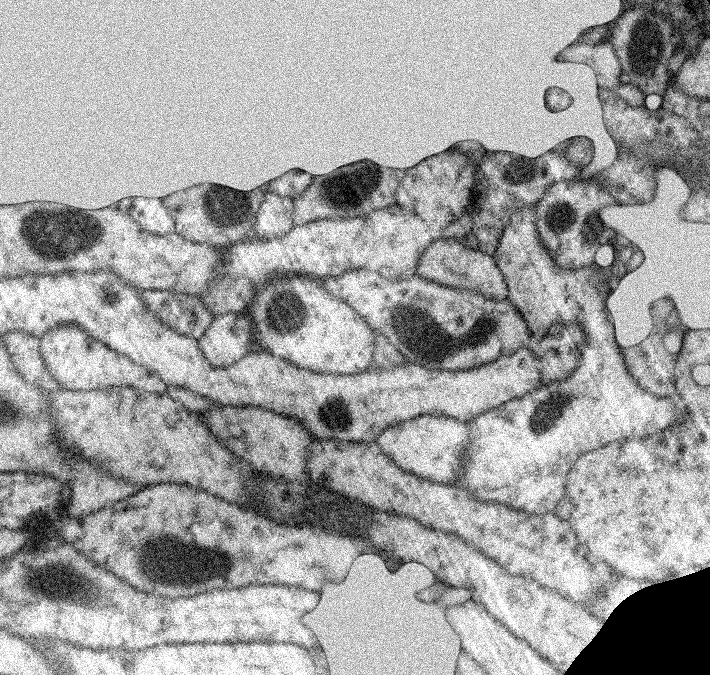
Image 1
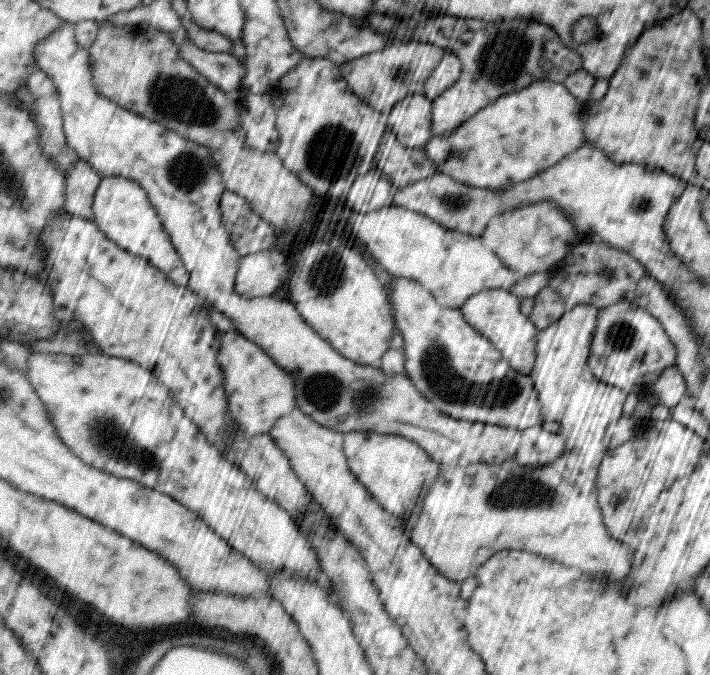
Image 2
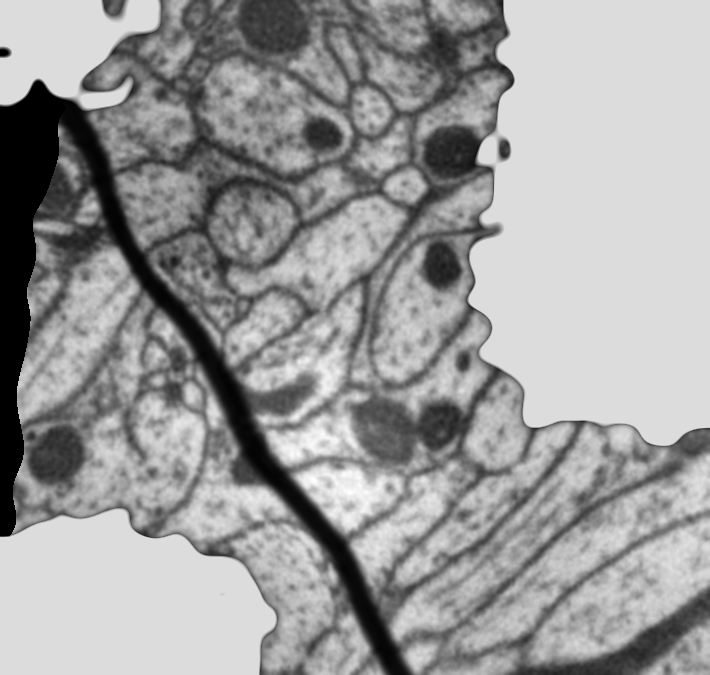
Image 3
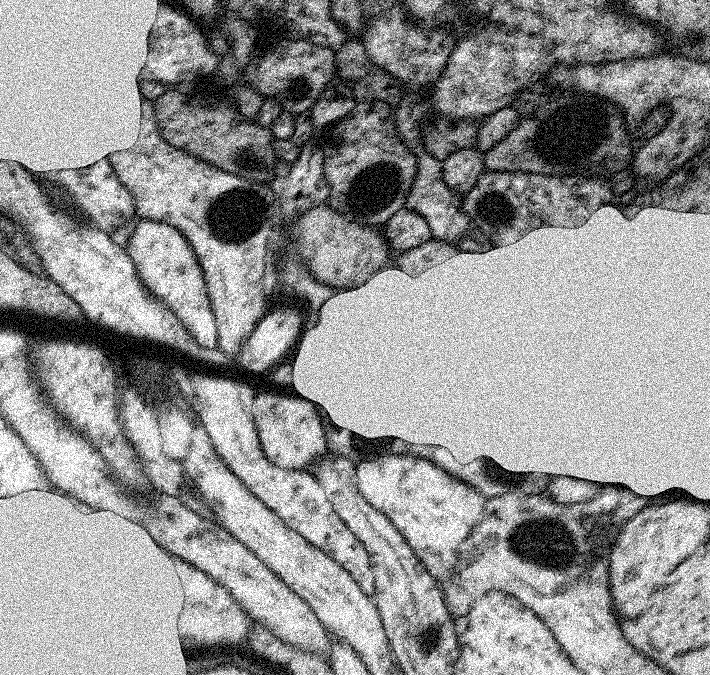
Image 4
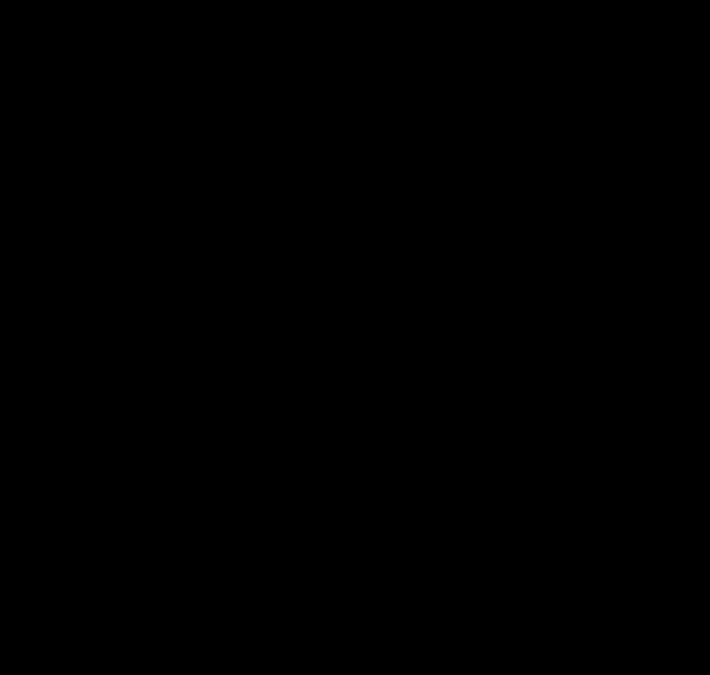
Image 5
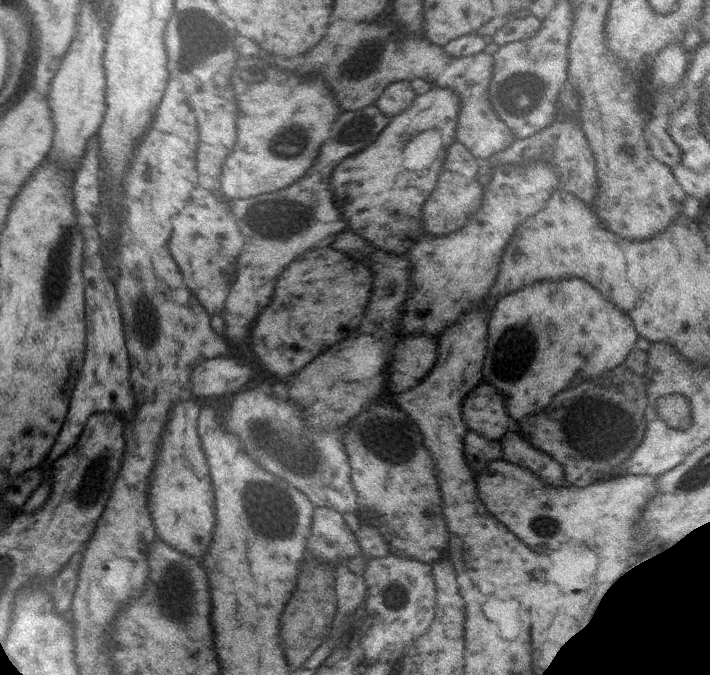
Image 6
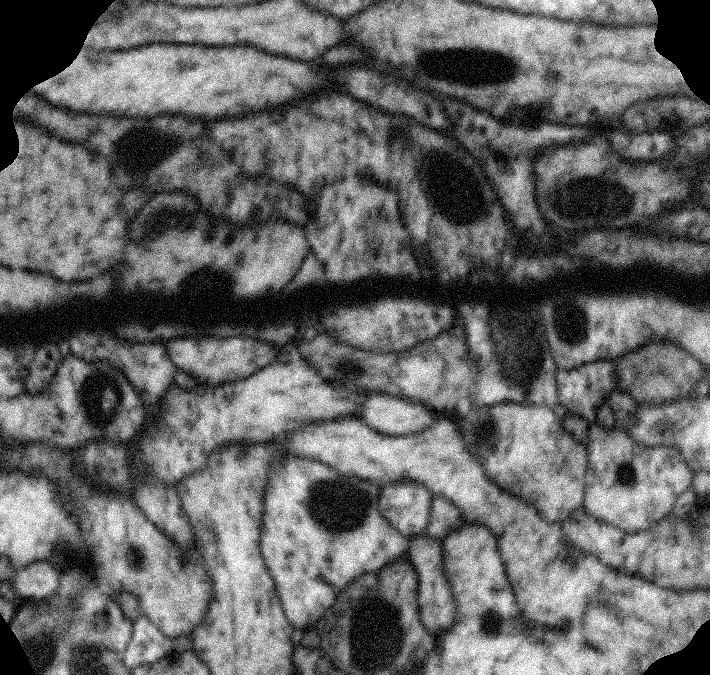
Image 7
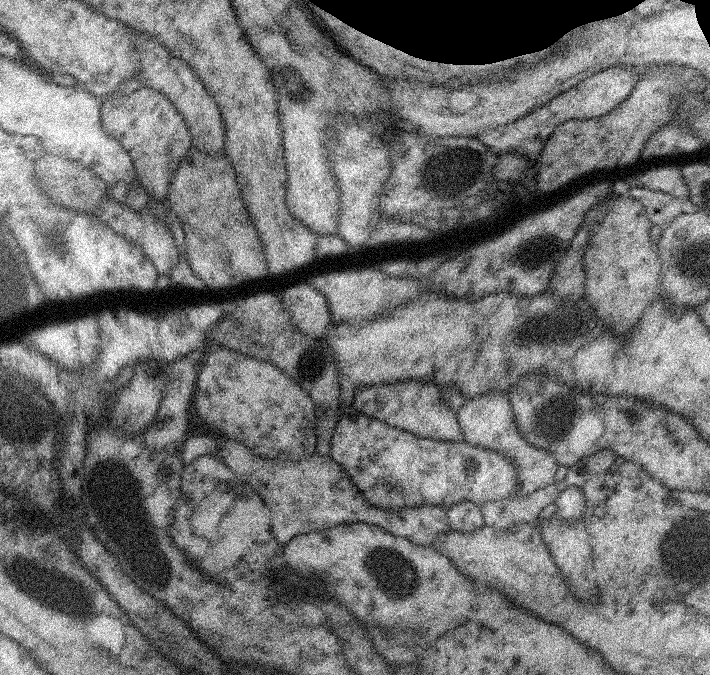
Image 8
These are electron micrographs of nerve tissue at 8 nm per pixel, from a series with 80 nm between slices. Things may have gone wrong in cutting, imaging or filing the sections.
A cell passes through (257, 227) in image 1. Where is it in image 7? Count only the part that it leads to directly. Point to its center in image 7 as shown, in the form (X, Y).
(391, 415)

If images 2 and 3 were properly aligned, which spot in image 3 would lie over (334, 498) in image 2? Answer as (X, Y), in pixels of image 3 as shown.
(406, 537)

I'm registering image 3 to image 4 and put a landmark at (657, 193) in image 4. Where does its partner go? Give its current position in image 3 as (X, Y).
(160, 86)

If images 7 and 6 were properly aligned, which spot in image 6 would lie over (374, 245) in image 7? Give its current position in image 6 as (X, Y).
(205, 251)

